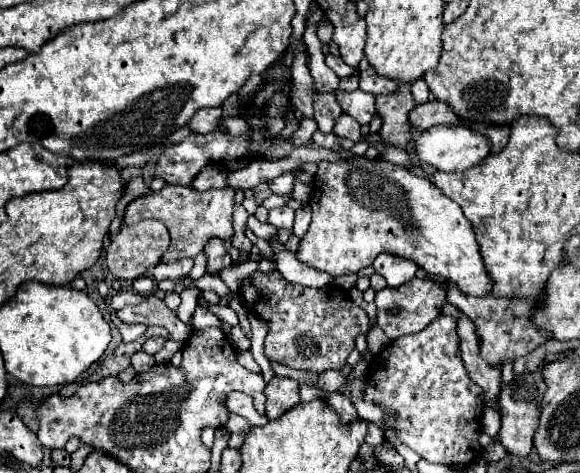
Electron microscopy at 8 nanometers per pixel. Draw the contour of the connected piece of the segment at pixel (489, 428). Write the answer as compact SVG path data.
M485 407L485 411L483 411L483 433L495 437L499 433L499 427L501 427L499 411L495 411L491 407Z

